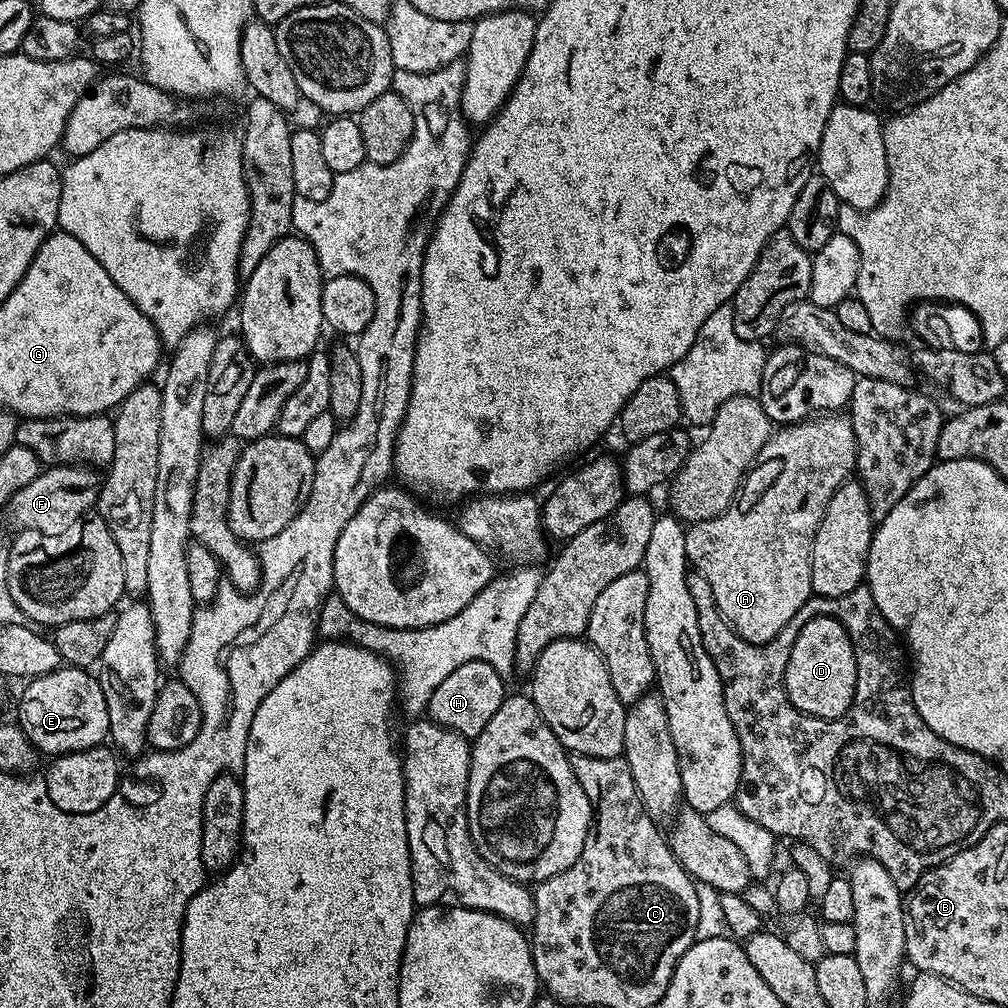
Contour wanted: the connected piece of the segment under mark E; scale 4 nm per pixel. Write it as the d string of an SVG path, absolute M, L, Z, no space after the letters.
M61 666L50 674L29 679L24 688L24 697L20 700L20 717L18 723L24 729L32 747L41 753L49 752L55 758L66 752L77 752L87 748L103 745L109 739L108 715L106 714L106 698L102 694L102 686L91 671L71 666Z

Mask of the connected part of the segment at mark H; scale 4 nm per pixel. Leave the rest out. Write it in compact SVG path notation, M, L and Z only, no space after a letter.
M466 662L466 666L458 666L450 678L442 681L442 686L430 694L427 715L435 724L454 730L458 734L474 738L486 730L486 722L494 718L498 706L502 706L506 695L506 682L496 673L494 666L486 662Z

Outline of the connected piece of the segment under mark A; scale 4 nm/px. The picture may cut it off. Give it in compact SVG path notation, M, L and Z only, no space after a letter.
M820 414L799 424L785 424L777 427L762 446L732 505L721 516L687 529L689 565L706 578L718 610L744 640L751 644L770 642L813 595L812 547L816 531L830 498L853 475L855 467L856 434L847 415Z

